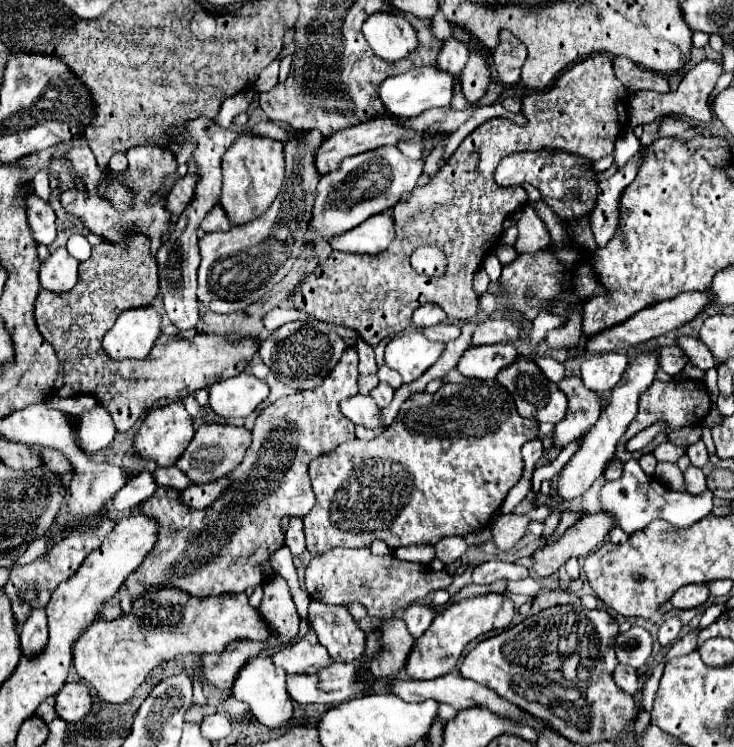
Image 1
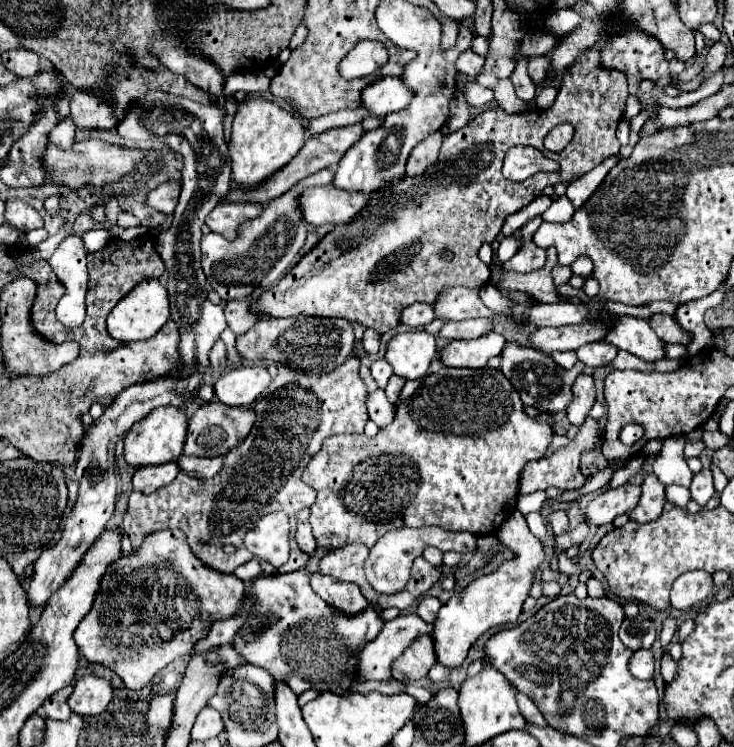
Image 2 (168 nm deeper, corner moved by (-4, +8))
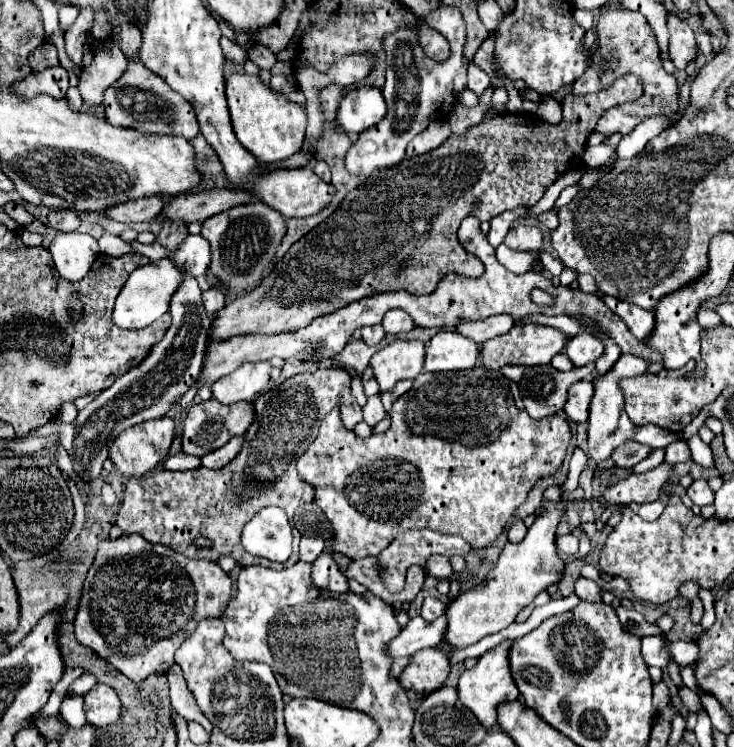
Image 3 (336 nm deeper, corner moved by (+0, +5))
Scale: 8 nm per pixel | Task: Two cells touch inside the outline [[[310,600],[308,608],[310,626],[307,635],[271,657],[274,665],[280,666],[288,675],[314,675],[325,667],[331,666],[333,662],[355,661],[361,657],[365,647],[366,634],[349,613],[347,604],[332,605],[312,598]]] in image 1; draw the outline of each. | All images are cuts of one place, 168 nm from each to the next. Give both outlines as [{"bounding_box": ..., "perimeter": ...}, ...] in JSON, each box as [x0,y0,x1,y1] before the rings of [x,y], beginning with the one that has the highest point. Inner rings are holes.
[{"bounding_box":[308,599,366,662],"perimeter":[[[310,599],[308,623],[334,662],[352,662],[361,657],[366,634],[349,613],[347,604],[327,604]]]},{"bounding_box":[271,626,334,675],"perimeter":[[[309,626],[308,630],[302,639],[284,647],[271,657],[274,665],[280,666],[288,675],[314,675],[334,662],[319,642],[317,634],[314,634],[314,629]]]}]

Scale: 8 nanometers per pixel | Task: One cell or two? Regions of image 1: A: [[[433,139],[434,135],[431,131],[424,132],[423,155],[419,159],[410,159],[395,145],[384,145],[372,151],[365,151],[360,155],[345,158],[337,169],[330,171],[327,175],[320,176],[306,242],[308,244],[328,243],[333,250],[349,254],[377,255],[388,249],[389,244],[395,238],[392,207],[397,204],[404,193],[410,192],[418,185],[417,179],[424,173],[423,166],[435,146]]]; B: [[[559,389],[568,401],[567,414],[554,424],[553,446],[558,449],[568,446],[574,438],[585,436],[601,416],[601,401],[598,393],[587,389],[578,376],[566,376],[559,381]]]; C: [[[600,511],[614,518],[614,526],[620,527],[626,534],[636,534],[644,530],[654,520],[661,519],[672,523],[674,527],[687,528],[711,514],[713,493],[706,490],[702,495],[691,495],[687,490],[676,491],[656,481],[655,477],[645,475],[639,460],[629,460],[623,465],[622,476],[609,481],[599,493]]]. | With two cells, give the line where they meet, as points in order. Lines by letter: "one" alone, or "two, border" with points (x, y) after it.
A: two, border (390, 211), (386, 209), (370, 214), (357, 226), (334, 235), (327, 242)
B: one
C: one

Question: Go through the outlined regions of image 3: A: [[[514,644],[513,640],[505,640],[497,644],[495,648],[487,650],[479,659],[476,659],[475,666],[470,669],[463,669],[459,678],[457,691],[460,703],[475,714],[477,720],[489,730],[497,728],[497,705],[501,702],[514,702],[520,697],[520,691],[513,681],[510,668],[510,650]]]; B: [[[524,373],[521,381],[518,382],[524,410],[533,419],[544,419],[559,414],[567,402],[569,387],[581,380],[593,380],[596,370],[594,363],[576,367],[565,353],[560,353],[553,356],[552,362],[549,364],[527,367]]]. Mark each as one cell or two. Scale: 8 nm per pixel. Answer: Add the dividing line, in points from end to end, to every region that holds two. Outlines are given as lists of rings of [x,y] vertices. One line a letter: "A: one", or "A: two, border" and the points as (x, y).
A: one
B: two, border (549, 363), (561, 370), (569, 370), (576, 367)

